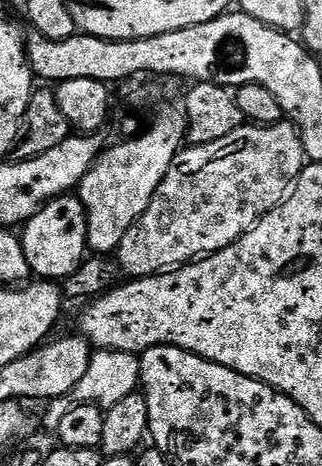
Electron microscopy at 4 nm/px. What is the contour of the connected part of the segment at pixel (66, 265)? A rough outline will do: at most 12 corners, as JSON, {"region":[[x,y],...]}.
{"region":[[80,196],[46,201],[20,238],[30,274],[64,279],[86,260]]}

